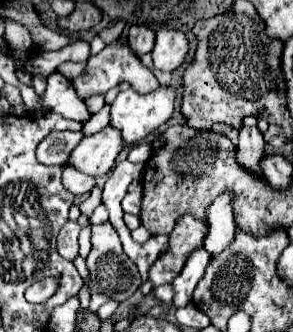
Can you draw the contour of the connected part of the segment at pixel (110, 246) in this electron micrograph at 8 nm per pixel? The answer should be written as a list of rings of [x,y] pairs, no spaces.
[[[101,223],[91,227],[91,253],[87,257],[87,267],[91,271],[89,277],[89,289],[91,289],[91,311],[97,311],[105,301],[115,299],[115,301],[125,301],[129,299],[141,285],[139,271],[135,269],[135,263],[123,253],[121,241],[113,229],[111,223]]]

